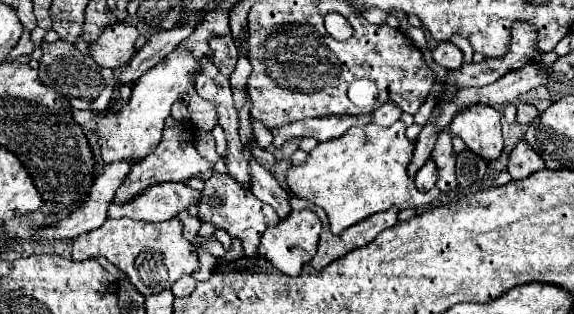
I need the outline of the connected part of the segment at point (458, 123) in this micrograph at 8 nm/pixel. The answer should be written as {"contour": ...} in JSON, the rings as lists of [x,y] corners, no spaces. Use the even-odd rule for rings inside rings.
{"contour":[[[484,103],[460,109],[450,123],[450,131],[458,135],[470,151],[488,161],[496,159],[504,147],[500,133],[500,113]]]}

